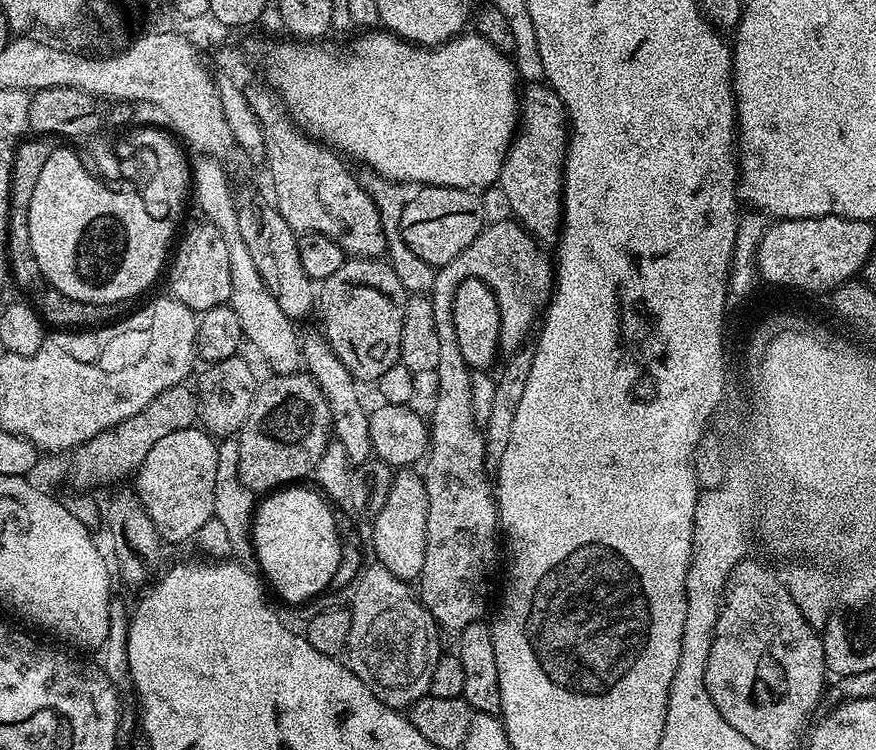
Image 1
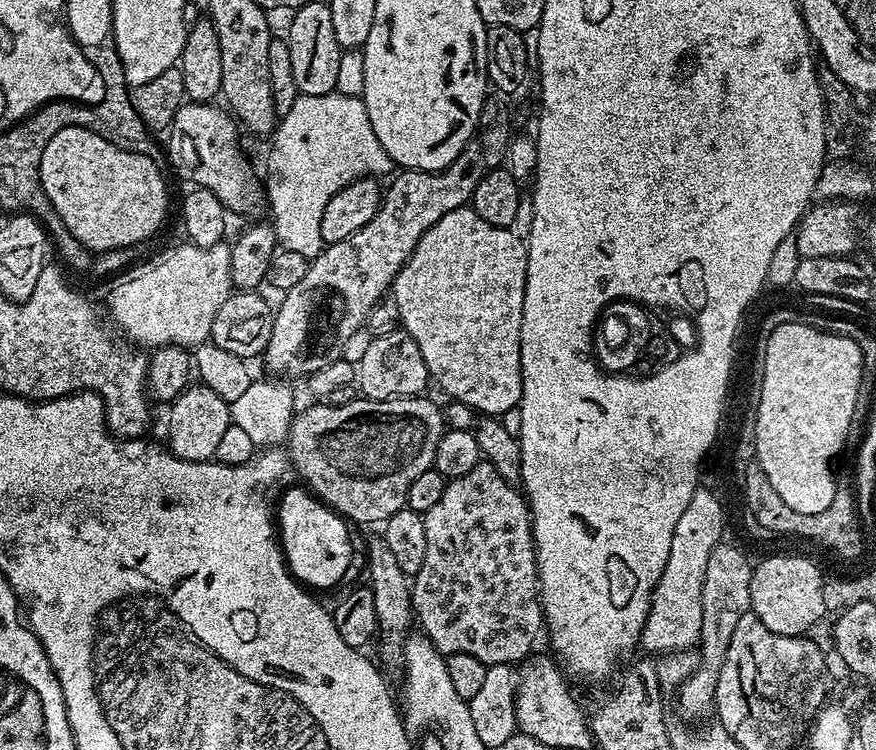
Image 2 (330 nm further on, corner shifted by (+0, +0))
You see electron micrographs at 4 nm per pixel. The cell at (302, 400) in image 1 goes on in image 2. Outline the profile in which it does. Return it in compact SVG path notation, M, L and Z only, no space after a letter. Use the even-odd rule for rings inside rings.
M421 394L397 400L357 398L346 405L312 402L309 408L301 407L292 417L286 441L286 455L291 467L294 472L296 468L297 474L305 480L303 483L345 521L353 525L379 525L407 505L414 478L426 474L426 470L435 465L438 442L444 437L446 421L441 405L426 397Z

